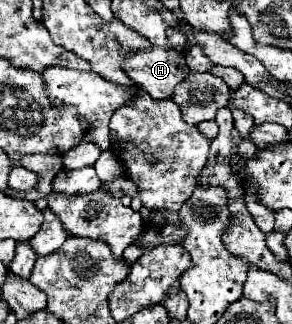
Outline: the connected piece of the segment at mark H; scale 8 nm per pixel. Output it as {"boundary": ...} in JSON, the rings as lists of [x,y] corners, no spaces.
{"boundary":[[[153,46],[149,52],[137,52],[137,56],[125,60],[125,72],[139,88],[161,100],[173,96],[175,86],[189,74],[189,66],[183,54]]]}

